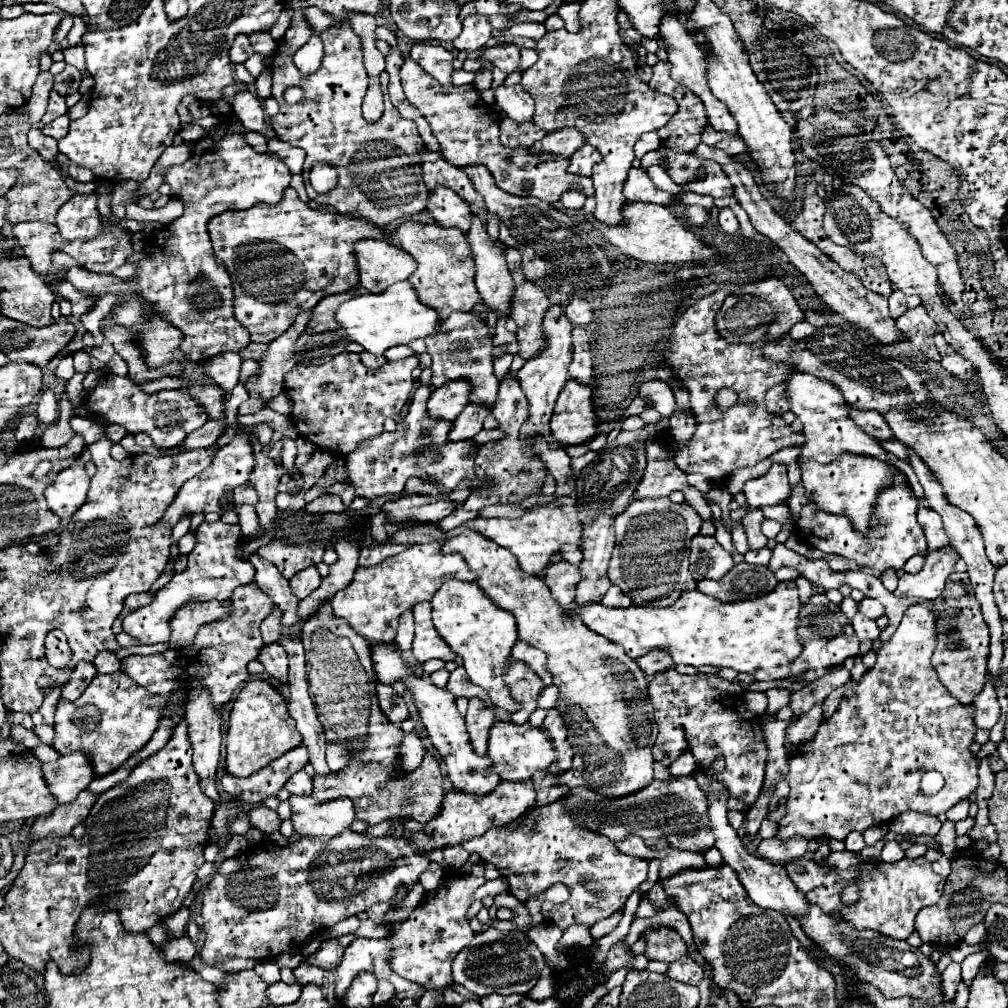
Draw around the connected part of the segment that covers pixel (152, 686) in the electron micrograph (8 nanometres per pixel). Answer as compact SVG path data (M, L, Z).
M255 582L247 586L239 586L233 592L233 614L227 620L205 624L199 628L193 646L183 650L179 654L179 660L171 666L165 662L161 654L151 654L151 656L129 656L121 662L121 670L131 676L137 684L147 688L153 694L169 696L169 692L181 688L191 688L193 678L203 678L205 686L211 690L213 704L215 708L221 708L225 702L233 698L233 692L249 680L247 672L247 662L257 658L257 652L261 650L261 634L259 634L259 624L261 620L271 612L273 602L267 594L259 590Z

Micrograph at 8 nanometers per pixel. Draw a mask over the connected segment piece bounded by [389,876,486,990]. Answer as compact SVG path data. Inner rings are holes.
M453 876L451 880L443 880L437 890L423 896L421 904L411 912L409 920L401 924L401 928L389 936L393 958L391 968L417 984L423 984L427 988L445 988L449 982L453 982L451 976L451 964L457 952L461 952L471 940L473 932L469 928L469 922L465 920L471 894L477 886L486 882L484 877L469 876L467 880Z

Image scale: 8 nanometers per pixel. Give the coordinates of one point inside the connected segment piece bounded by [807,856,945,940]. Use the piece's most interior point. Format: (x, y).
(890, 895)

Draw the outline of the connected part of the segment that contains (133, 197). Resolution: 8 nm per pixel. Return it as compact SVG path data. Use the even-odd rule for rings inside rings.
M123 180L115 184L113 198L111 198L111 214L117 218L125 216L127 204L139 204L141 208L151 208L153 202L149 196L139 194L139 182L137 180Z

